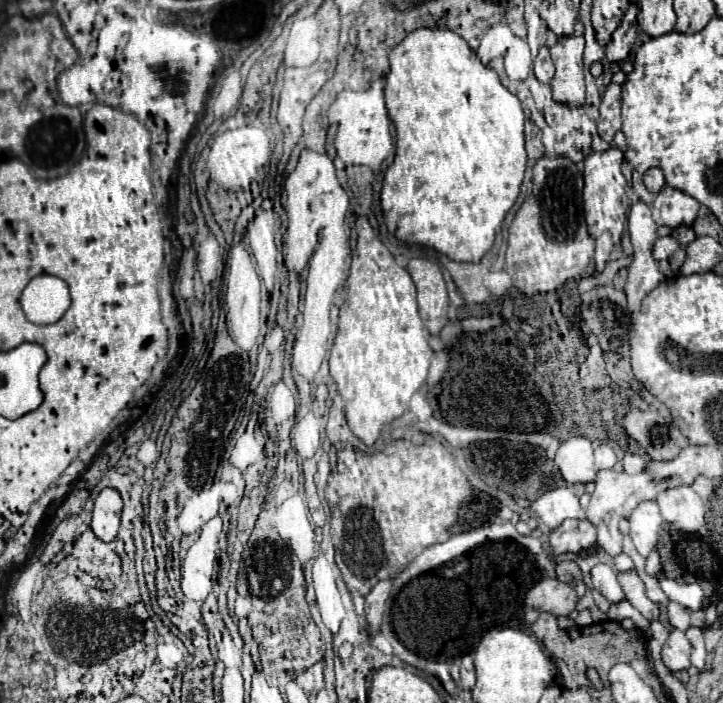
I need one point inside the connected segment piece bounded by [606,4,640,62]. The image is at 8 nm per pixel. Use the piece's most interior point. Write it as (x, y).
(623, 39)

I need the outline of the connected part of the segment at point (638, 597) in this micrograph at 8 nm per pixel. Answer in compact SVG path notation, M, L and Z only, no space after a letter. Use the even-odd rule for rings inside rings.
M624 572L624 574L618 574L618 582L622 584L624 592L626 592L626 598L628 602L648 620L658 620L658 606L646 596L644 592L644 582L640 580L638 572Z

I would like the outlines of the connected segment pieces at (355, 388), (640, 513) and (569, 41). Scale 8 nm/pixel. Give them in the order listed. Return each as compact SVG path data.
M360 216L356 220L356 230L358 230L356 256L352 258L350 276L346 280L346 298L340 308L338 336L334 340L330 354L330 376L338 384L338 392L344 400L346 420L352 434L360 438L366 446L372 446L378 440L382 428L400 418L408 410L412 394L418 392L426 382L434 352L428 346L428 332L418 314L416 286L410 274L406 272L406 268L396 264L394 256L374 234L372 226L368 224L368 218Z
M654 500L642 502L638 508L630 514L630 536L634 540L636 550L640 556L648 558L648 554L658 544L658 532L662 528L662 516L658 510L658 504Z
M584 36L560 38L556 46L550 48L550 56L556 66L556 74L552 78L552 94L554 100L560 104L582 106L586 100L582 52Z

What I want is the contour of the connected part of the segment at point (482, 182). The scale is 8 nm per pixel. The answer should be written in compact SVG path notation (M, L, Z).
M442 28L414 30L390 52L390 74L386 76L384 98L386 98L390 120L396 126L396 158L394 158L394 164L388 166L384 174L384 186L382 186L382 212L384 212L388 232L394 234L402 242L434 248L456 262L480 262L484 254L494 246L496 230L500 228L502 220L514 206L520 194L520 184L524 180L528 154L524 150L524 112L522 112L520 100L502 86L498 74L492 68L480 62L476 52L466 44L462 36L454 34L452 30L442 30Z

